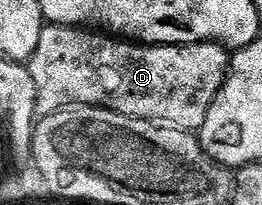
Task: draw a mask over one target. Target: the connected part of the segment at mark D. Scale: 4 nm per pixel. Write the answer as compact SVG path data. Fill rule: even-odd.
M44 25L30 62L26 63L35 88L35 112L40 119L72 106L101 106L114 113L147 122L157 122L178 130L198 132L209 116L217 92L221 92L229 69L229 51L217 42L194 42L184 46L149 46L92 32L78 26Z

